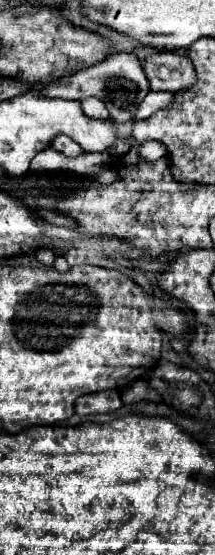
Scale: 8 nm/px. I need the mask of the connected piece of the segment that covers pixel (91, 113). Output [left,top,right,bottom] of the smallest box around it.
[81,98,109,118]

